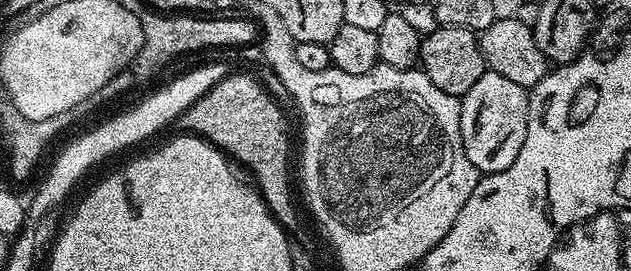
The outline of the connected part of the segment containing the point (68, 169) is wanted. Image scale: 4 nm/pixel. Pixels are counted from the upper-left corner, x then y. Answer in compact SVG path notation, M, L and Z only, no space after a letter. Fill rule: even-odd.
M205 63L202 67L197 67L194 71L189 71L186 75L181 75L178 79L170 81L166 87L158 89L154 95L149 95L138 107L133 107L130 111L125 111L122 115L117 115L114 119L109 119L106 123L98 125L94 131L89 131L86 135L78 137L74 143L69 143L65 147L65 152L53 163L53 168L49 171L49 176L45 179L45 184L37 191L37 196L27 207L28 214L34 220L41 219L49 211L54 210L57 202L84 177L85 171L92 169L96 163L104 161L108 155L113 155L116 151L121 151L124 147L129 147L132 143L137 143L140 139L145 139L148 135L156 133L160 127L165 127L169 122L176 120L185 112L191 104L199 101L207 89L211 89L220 79L225 78L227 68L221 63Z

